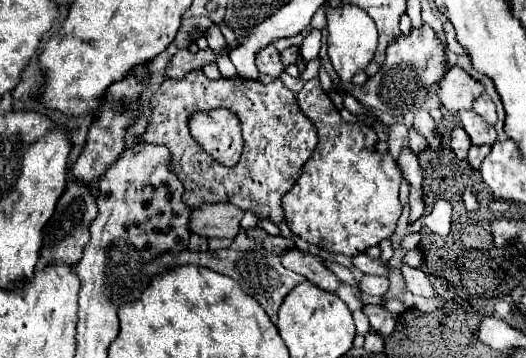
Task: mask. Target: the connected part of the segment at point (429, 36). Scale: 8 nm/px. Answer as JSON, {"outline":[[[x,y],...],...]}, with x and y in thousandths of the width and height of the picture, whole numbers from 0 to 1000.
{"outline":[[[802,73],[798,84],[783,84],[779,101],[757,101],[734,134],[734,168],[715,212],[700,218],[692,240],[665,240],[662,257],[707,307],[722,307],[753,324],[757,313],[787,307],[795,291],[806,291],[814,274],[814,251],[829,246],[829,229],[848,201],[848,151],[844,128],[829,106],[817,73]]]}

